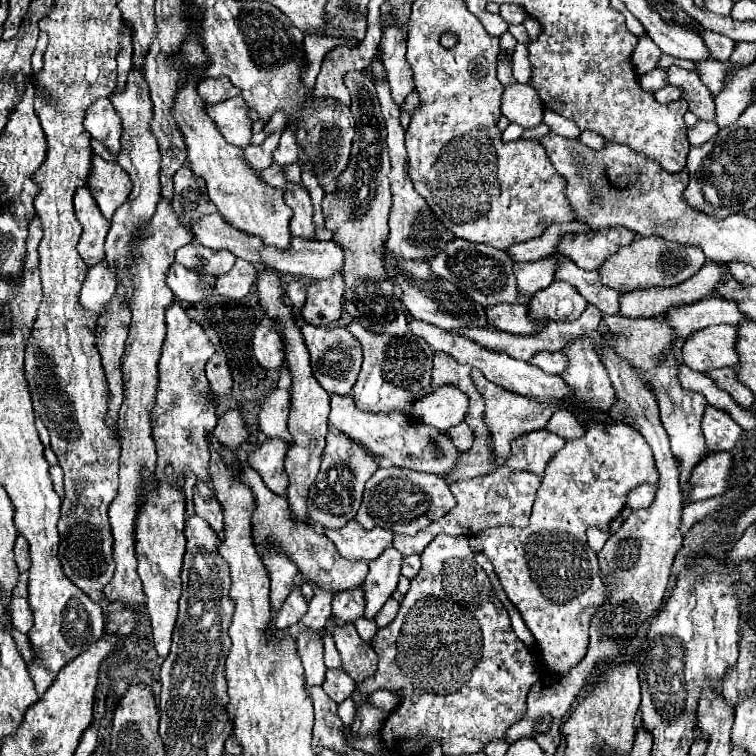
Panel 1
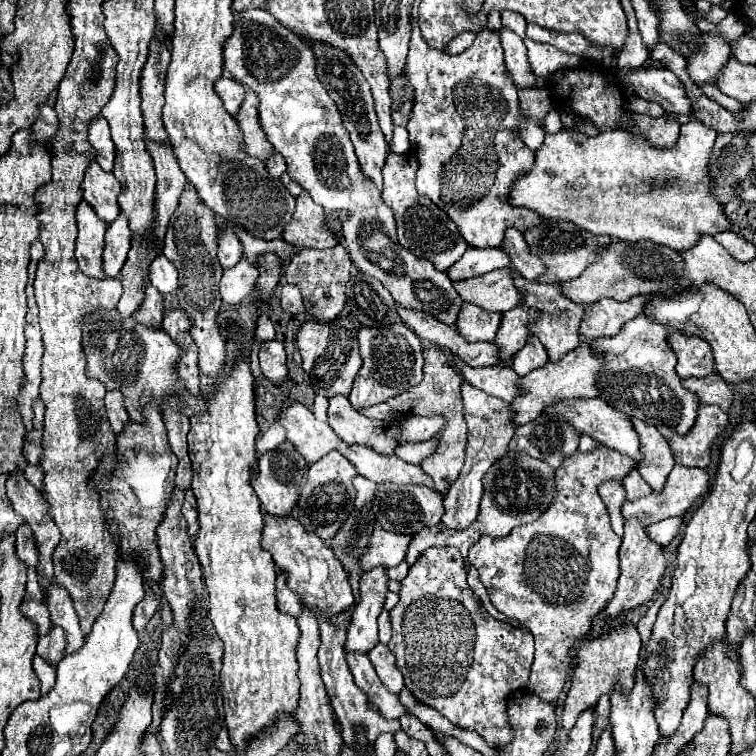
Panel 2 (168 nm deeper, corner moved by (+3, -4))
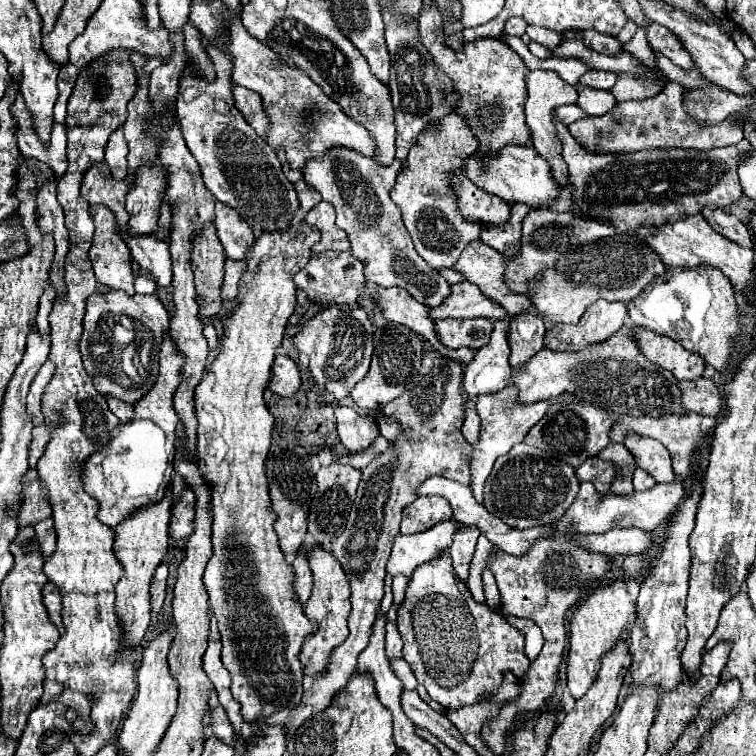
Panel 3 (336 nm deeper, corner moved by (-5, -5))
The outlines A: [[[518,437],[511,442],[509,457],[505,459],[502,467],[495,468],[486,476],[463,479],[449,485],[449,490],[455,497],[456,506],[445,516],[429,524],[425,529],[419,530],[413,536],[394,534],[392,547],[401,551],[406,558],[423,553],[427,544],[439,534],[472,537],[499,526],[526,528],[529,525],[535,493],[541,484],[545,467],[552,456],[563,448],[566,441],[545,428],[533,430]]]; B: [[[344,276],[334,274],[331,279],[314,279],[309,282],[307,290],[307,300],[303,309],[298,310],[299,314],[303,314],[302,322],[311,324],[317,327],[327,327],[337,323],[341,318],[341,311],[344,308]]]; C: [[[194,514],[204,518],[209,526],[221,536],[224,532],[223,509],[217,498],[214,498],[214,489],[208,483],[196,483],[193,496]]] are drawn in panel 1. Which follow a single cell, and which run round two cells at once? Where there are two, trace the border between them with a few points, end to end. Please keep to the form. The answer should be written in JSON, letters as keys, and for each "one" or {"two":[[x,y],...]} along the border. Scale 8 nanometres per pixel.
{"A":{"two":[[503,466],[512,469],[524,469],[541,477]]},"B":"one","C":"one"}

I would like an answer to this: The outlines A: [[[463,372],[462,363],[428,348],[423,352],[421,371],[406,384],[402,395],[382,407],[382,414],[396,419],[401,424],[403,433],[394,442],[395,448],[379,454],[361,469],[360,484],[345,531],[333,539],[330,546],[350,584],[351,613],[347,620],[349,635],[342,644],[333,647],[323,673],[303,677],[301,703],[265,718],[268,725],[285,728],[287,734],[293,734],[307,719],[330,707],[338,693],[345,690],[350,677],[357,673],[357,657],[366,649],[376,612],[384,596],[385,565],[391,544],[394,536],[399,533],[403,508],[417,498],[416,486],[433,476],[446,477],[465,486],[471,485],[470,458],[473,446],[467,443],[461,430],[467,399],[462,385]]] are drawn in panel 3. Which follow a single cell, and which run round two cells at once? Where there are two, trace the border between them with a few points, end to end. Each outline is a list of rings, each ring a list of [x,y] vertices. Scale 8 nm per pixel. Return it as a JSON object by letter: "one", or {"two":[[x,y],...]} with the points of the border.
{"A":"one"}

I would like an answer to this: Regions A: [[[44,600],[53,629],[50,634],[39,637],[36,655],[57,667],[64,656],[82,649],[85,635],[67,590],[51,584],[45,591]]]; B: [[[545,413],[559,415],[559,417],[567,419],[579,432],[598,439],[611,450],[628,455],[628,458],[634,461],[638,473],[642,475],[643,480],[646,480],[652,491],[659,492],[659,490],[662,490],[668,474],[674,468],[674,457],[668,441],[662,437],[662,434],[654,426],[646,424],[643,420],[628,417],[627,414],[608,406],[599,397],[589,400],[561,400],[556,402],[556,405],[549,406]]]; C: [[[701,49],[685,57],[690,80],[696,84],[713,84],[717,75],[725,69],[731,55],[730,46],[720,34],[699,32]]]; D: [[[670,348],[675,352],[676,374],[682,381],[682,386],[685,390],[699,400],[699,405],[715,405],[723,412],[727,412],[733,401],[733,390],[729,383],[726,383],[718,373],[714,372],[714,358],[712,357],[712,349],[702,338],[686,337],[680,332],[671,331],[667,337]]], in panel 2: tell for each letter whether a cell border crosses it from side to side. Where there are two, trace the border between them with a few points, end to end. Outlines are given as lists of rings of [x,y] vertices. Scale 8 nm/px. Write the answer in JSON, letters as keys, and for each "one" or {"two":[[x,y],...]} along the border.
{"A":{"two":[[53,627],[58,626],[65,635],[66,654]]},"B":{"two":[[631,418],[630,421],[640,441],[642,455],[642,459],[637,467]]},"C":"one","D":{"two":[[713,372],[703,377],[685,378],[682,381]]}}

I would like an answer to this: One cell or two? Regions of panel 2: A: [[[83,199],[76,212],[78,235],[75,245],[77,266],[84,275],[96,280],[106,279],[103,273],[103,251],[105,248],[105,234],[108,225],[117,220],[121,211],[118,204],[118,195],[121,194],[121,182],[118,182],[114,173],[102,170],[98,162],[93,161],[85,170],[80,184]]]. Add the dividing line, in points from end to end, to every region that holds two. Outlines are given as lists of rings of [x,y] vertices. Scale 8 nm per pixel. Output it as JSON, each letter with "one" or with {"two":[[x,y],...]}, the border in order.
{"A":{"two":[[82,199],[94,212],[107,225]]}}

